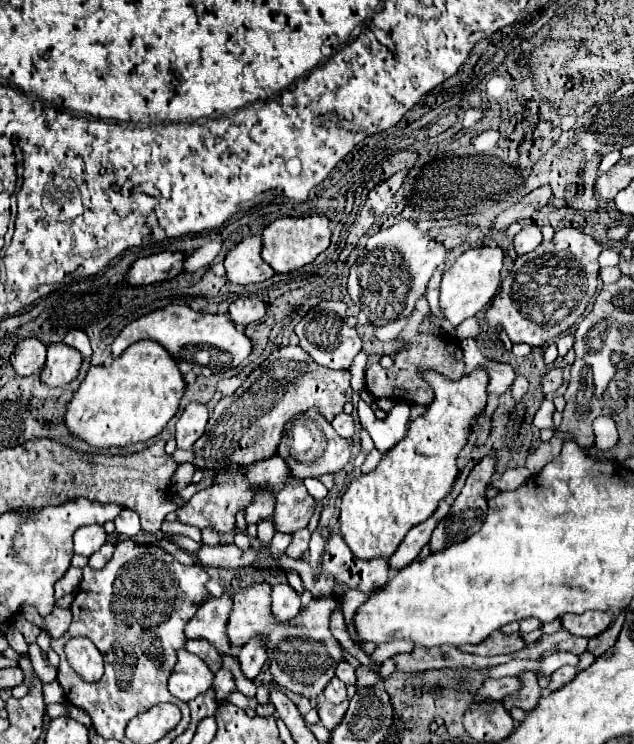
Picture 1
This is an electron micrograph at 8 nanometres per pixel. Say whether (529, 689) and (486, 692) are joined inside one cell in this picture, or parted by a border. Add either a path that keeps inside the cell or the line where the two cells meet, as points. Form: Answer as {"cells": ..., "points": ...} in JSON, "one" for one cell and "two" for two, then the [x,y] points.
{"cells":"two","points":[[501,701],[506,695],[512,694],[514,693],[514,691],[517,691],[519,689],[520,682],[517,676]]}

